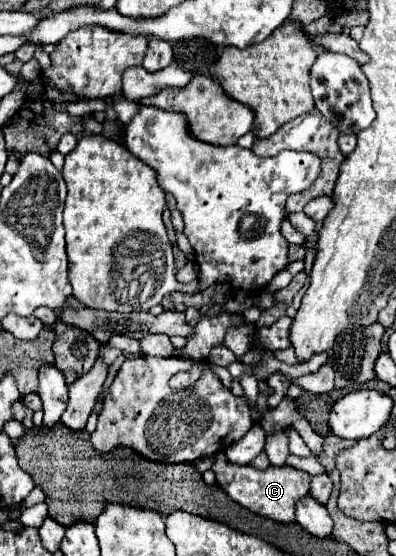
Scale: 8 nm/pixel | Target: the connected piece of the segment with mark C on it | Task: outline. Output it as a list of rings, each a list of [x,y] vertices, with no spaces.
[[[218,452],[218,456],[214,456],[214,474],[216,474],[216,482],[224,488],[224,492],[236,500],[238,504],[242,504],[244,508],[248,508],[250,512],[256,512],[260,516],[278,520],[278,522],[294,522],[294,506],[296,502],[308,494],[310,488],[310,474],[304,470],[296,470],[290,466],[270,466],[266,470],[258,470],[250,464],[240,466],[240,464],[232,464],[228,462],[224,452]]]

